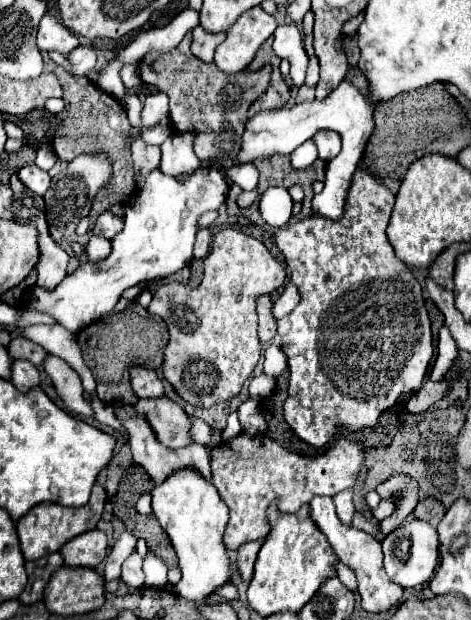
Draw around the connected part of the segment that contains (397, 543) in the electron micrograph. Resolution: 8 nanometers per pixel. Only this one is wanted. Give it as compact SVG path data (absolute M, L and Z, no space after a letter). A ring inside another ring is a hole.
M424 520L404 522L404 526L394 530L382 542L382 552L384 552L384 570L392 582L404 588L424 586L432 576L432 570L438 560L438 532Z

